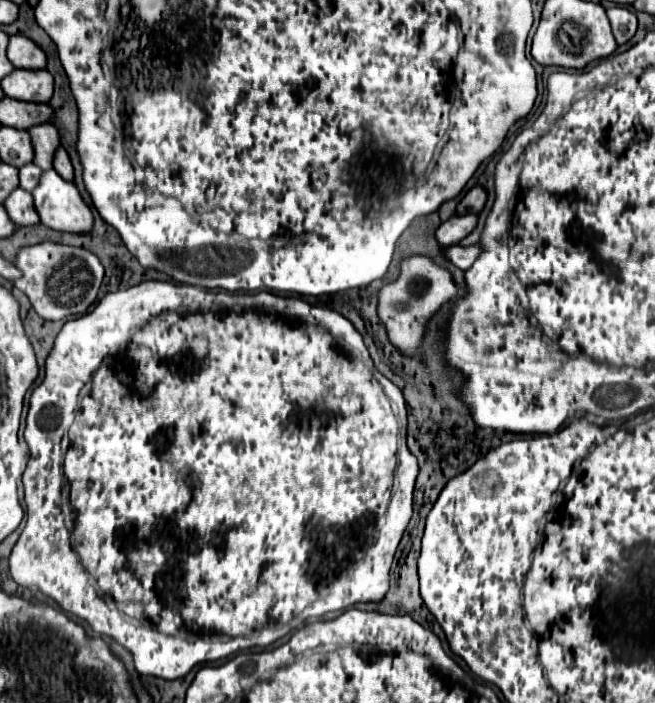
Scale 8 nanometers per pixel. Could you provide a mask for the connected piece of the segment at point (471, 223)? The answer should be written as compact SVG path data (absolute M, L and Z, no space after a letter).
M467 214L467 216L453 216L447 222L443 222L437 232L435 238L441 246L453 246L459 244L477 224L477 216Z

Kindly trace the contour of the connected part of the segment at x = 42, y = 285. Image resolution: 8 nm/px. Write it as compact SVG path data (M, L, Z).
M39 242L39 244L23 246L23 248L17 250L13 264L23 272L21 278L13 280L15 288L25 292L25 296L31 302L31 306L35 308L35 312L43 320L61 320L61 318L67 318L67 316L81 316L81 314L85 314L87 308L95 302L95 298L99 294L101 280L103 280L103 266L101 266L99 258L93 252L89 252L85 248L77 248L77 246L57 244L57 242Z

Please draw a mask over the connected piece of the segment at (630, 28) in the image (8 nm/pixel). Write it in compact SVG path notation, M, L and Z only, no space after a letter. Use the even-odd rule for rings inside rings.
M623 6L607 8L607 18L611 22L617 44L625 44L633 38L635 30L637 30L637 18L629 8L623 8Z

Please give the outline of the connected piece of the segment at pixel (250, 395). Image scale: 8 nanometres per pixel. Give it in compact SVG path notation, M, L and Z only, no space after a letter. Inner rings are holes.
M153 280L127 290L109 292L91 312L65 322L47 356L45 378L31 394L25 428L29 462L23 474L27 524L9 556L11 578L23 588L33 588L53 598L65 612L83 618L95 634L111 636L131 652L139 674L175 680L201 662L223 660L253 646L269 646L299 628L305 618L347 610L357 602L379 602L387 594L393 554L411 518L413 482L419 473L417 458L407 447L406 429L407 408L401 389L377 372L363 336L335 310L323 310L299 298L281 298L267 292L211 292L199 286ZM66 434L67 452L63 452L61 440ZM63 476L71 484L71 504L75 510L71 546L61 512ZM363 526L365 530L379 530L377 540L367 548L359 548L357 542L363 534ZM313 530L319 534L319 550L315 550L315 540L311 538Z

